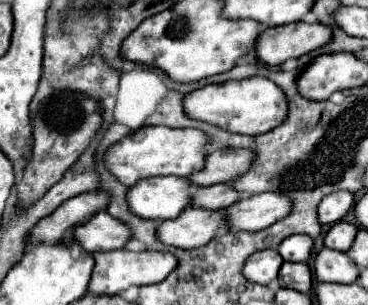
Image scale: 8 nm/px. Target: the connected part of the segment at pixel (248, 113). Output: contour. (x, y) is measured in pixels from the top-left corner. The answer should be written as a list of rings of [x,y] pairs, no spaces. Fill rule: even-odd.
[[[249,77],[243,81],[205,85],[201,89],[191,91],[183,99],[183,109],[185,109],[185,115],[191,119],[205,121],[225,131],[241,133],[241,135],[267,133],[269,129],[277,127],[277,123],[285,121],[287,117],[287,101],[283,91],[265,77]]]

